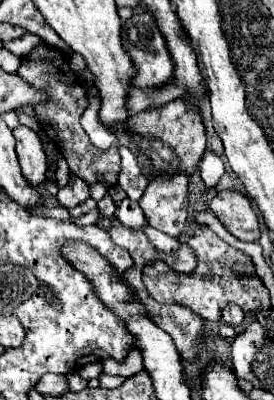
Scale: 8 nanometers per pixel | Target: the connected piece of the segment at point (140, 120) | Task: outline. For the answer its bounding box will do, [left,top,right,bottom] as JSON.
[129,99,205,167]

